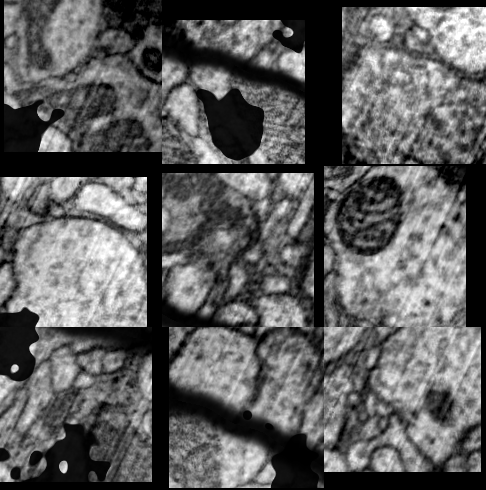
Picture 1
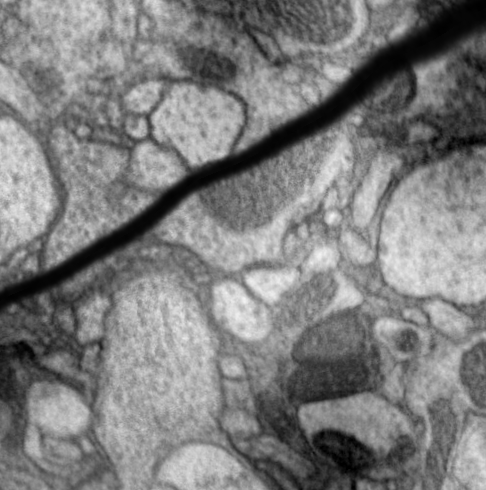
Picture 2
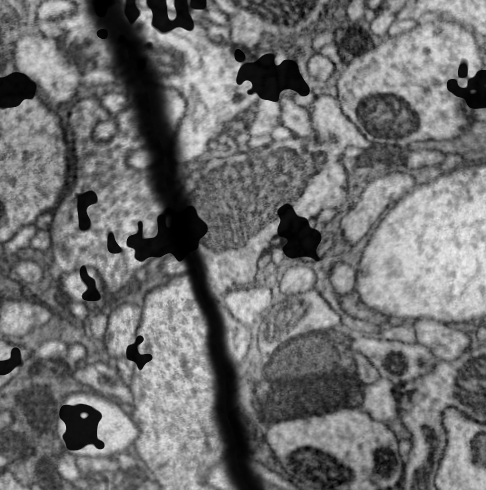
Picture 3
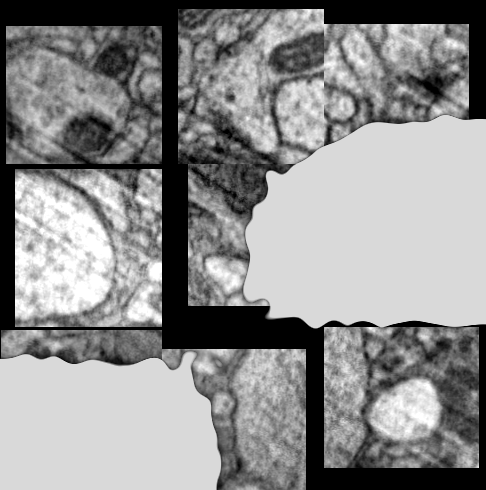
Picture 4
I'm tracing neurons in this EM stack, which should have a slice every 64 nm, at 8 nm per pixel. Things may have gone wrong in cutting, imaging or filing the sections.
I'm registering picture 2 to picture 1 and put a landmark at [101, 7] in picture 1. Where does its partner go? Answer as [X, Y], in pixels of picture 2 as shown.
[357, 395]

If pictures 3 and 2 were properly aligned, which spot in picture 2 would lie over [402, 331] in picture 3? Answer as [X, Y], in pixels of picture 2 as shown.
[417, 311]

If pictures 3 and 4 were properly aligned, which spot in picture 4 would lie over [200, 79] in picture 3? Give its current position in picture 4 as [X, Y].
[260, 75]

